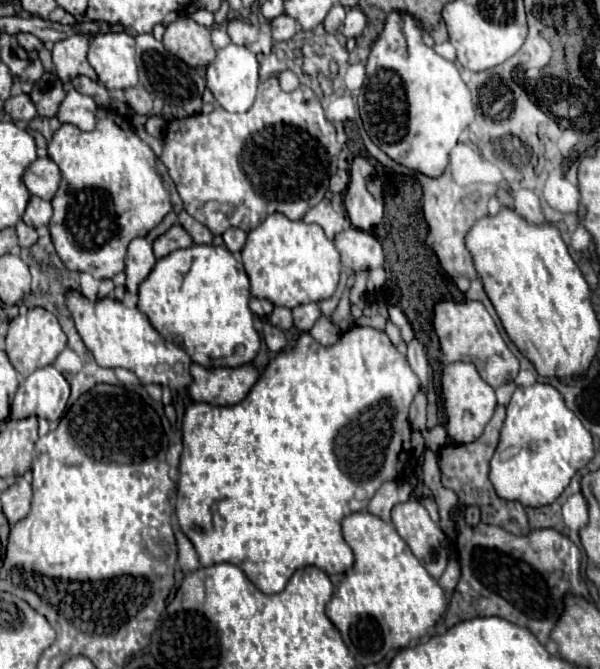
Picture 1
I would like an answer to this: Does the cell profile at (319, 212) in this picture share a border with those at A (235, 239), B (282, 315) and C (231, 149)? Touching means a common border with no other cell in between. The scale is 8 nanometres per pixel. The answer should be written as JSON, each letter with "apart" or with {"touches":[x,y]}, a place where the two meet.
{"A":"apart","B":"apart","C":{"touches":[313,206]}}

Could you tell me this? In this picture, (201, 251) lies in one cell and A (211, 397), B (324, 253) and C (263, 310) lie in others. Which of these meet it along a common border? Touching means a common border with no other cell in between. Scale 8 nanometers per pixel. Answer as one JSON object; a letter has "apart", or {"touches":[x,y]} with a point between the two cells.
{"A":{"touches":[221,366]},"B":{"touches":[247,275]},"C":{"touches":[251,310]}}

